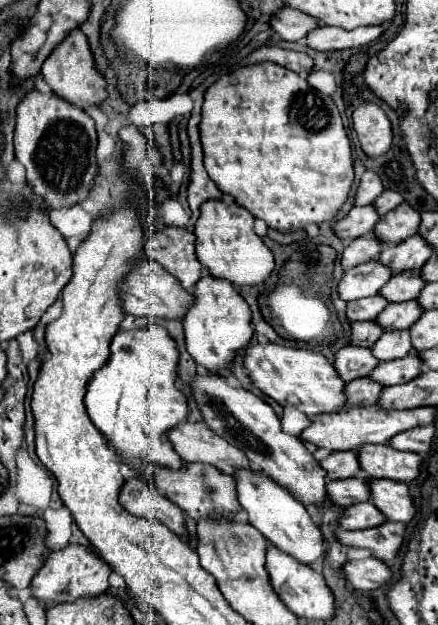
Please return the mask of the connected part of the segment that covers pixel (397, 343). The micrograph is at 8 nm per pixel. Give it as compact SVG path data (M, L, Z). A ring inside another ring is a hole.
M395 330L395 332L385 332L373 346L373 354L377 354L377 358L381 362L387 360L397 360L409 354L411 350L411 334L409 330Z

